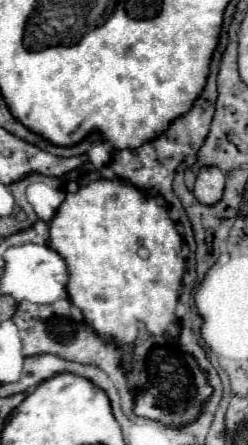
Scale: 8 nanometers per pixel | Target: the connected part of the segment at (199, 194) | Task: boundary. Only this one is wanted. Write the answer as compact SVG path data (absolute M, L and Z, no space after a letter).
M208 167L198 173L196 185L194 185L194 195L202 205L216 205L222 199L224 193L224 173L220 169Z

